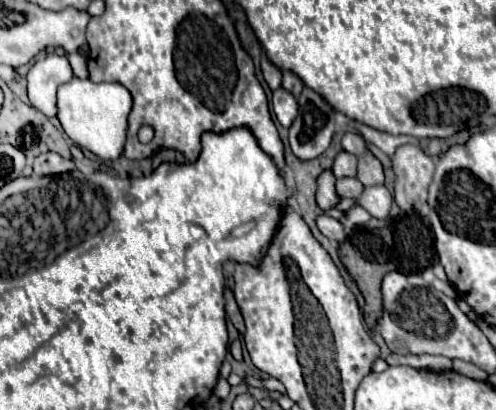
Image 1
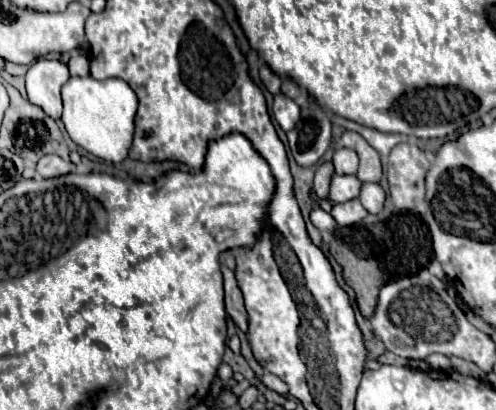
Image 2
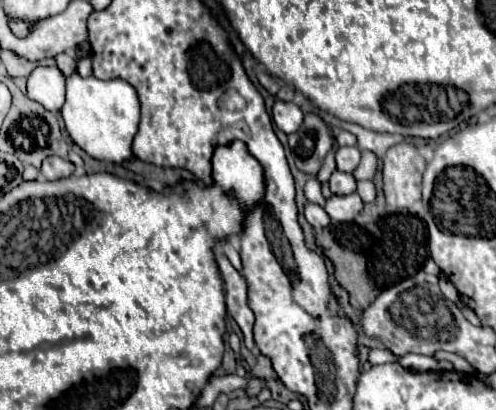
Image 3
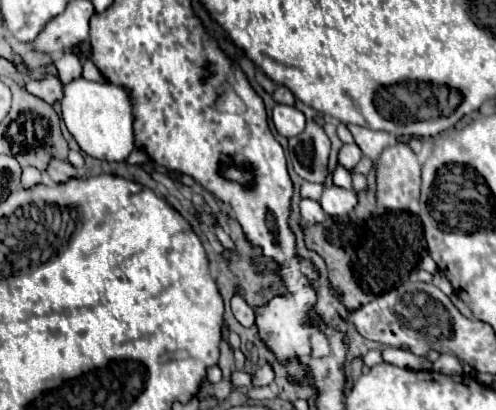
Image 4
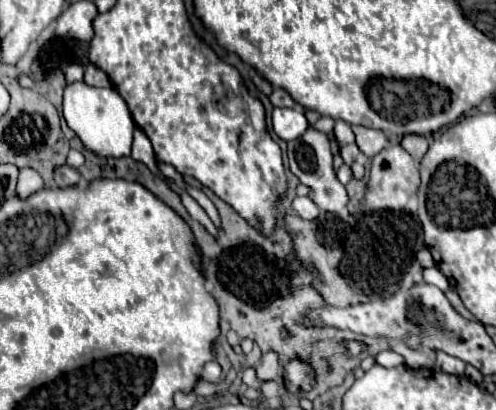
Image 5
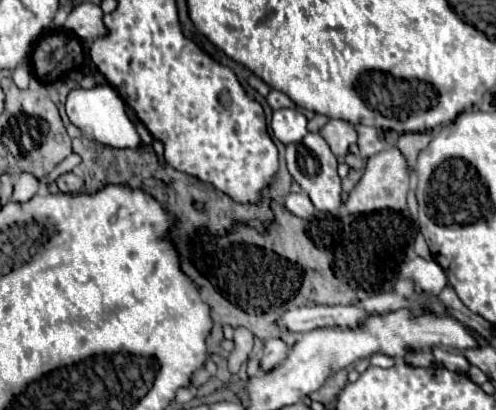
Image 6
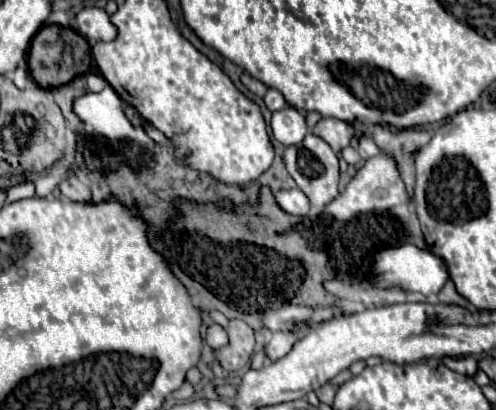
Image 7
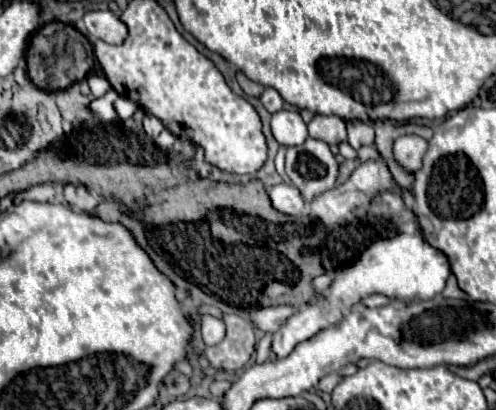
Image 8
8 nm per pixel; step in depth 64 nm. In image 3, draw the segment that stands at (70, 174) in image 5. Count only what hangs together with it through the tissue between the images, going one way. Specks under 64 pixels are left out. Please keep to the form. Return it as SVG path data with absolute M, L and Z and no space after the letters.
M48 156L42 164L42 174L48 180L60 180L74 172L74 164L70 160L62 160L58 156Z

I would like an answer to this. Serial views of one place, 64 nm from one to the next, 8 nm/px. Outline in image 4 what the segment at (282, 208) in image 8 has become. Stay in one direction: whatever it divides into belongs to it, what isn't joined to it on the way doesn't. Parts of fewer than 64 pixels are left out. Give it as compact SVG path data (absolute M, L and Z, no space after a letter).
M308 198L300 200L300 216L308 224L316 224L316 222L322 222L326 218L324 210L320 208L320 204L314 202L314 200L308 200Z

